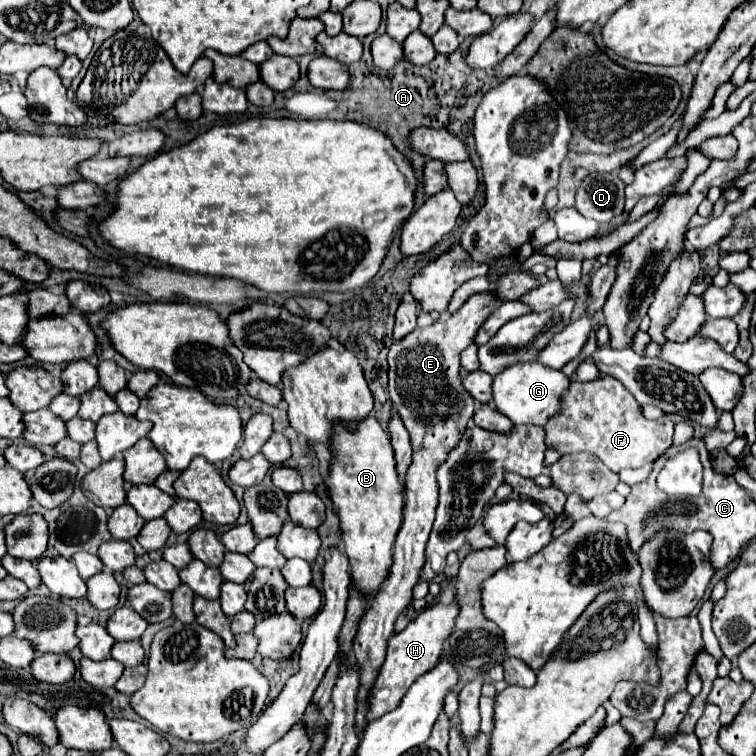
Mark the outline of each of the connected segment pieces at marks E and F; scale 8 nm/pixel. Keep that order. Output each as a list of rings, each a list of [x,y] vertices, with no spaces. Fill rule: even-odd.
[[[475,294],[471,296],[457,312],[437,320],[427,328],[415,328],[403,340],[393,342],[389,350],[389,394],[395,410],[399,412],[413,444],[413,462],[407,470],[405,482],[405,508],[403,508],[403,524],[399,528],[393,564],[387,580],[379,586],[379,592],[373,596],[371,606],[363,614],[359,622],[359,632],[353,638],[355,658],[361,664],[361,690],[359,690],[359,710],[357,710],[357,732],[361,734],[365,726],[367,714],[367,696],[369,688],[385,660],[387,640],[393,634],[393,624],[397,616],[407,608],[411,590],[419,580],[421,568],[425,564],[425,546],[427,536],[431,532],[431,524],[435,520],[435,508],[439,502],[439,484],[435,480],[435,470],[443,460],[447,460],[447,452],[459,444],[459,436],[463,436],[467,422],[473,416],[475,400],[465,392],[459,378],[459,354],[463,348],[473,344],[473,338],[479,326],[487,320],[487,316],[495,310],[495,296]]]
[[[613,376],[591,382],[577,382],[573,378],[567,392],[563,392],[561,410],[543,428],[547,448],[557,450],[561,456],[589,452],[613,472],[653,462],[673,444],[673,420],[669,416],[647,420],[639,402]]]

